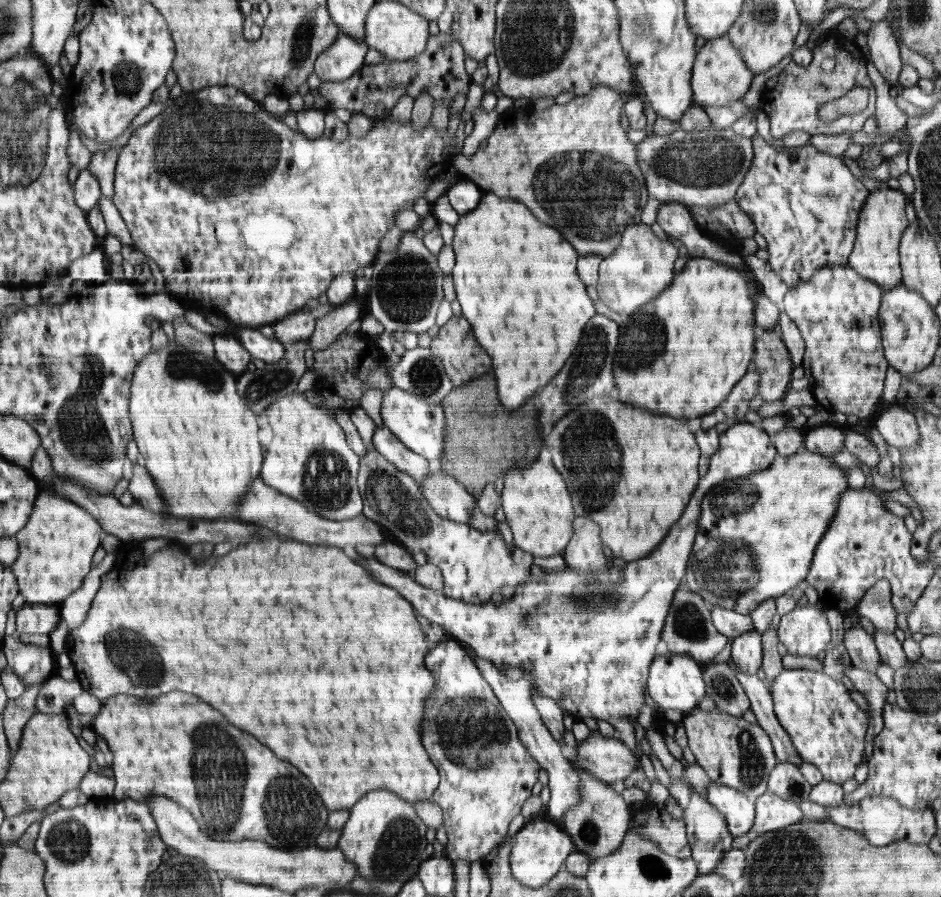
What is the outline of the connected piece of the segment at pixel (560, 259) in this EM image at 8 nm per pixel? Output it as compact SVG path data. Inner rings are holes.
M485 192L479 205L461 215L453 227L455 265L451 275L462 315L472 320L472 328L476 328L480 344L484 344L484 348L492 352L492 360L496 360L494 374L498 380L500 404L507 411L524 409L532 394L558 374L562 364L578 346L586 322L596 314L594 302L576 274L578 254L558 230L536 220L524 204L495 193Z

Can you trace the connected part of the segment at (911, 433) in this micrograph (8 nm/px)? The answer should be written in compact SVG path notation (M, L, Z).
M896 403L886 408L875 424L884 441L900 451L914 450L920 444L920 428L914 415Z

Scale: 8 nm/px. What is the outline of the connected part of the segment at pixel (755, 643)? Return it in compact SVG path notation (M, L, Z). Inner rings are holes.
M752 629L732 639L731 659L744 674L755 675L763 664L763 642L761 634Z

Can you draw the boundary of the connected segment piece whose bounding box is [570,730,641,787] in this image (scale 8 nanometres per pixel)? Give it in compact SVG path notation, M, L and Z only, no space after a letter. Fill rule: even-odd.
M591 731L586 741L578 742L577 755L570 758L572 766L618 787L640 763L638 750L628 748L620 739L606 738L599 731Z

